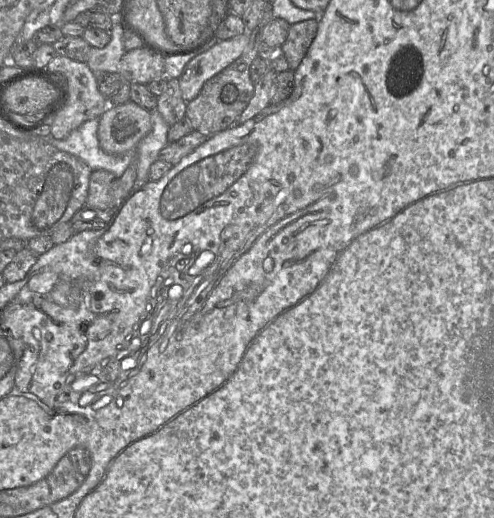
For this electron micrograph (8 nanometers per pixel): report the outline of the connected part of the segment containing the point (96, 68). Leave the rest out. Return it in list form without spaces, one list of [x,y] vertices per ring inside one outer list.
[[[116,18],[109,33],[110,41],[105,47],[91,47],[88,52],[86,64],[93,74],[94,72],[119,73],[119,64],[126,51],[123,44],[124,30]]]

